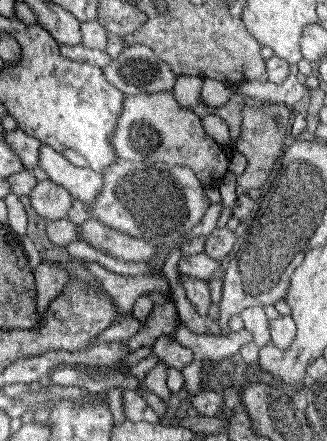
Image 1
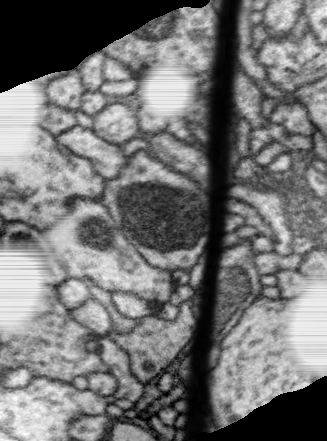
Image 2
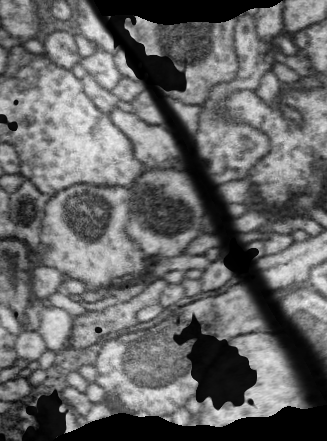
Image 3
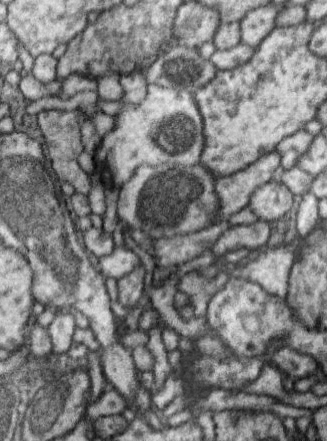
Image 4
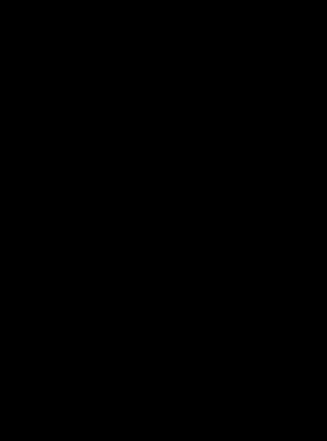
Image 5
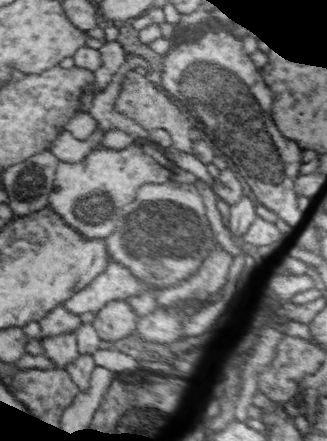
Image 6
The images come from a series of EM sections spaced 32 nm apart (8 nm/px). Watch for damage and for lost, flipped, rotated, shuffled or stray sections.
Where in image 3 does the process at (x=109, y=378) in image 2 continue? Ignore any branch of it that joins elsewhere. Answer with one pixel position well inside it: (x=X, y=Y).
(x=30, y=345)

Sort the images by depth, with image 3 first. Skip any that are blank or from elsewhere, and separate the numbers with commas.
3, 4, 6, 1, 2

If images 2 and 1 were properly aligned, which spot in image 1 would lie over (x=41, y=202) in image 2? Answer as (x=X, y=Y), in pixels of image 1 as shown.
(x=93, y=106)

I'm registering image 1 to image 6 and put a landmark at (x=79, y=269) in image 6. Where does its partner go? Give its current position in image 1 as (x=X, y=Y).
(x=85, y=149)

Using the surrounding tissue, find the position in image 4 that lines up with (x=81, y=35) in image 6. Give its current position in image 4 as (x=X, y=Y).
(x=29, y=53)

